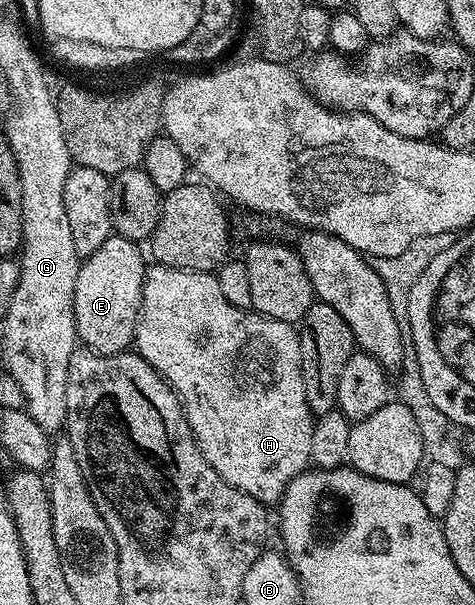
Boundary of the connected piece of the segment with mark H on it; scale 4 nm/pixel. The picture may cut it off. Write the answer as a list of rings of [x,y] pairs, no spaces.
[[[152,265],[144,273],[134,351],[172,386],[204,459],[216,472],[259,503],[279,504],[290,481],[310,463],[314,416],[306,405],[306,385],[302,385],[299,330],[286,321],[230,305],[211,271]]]

